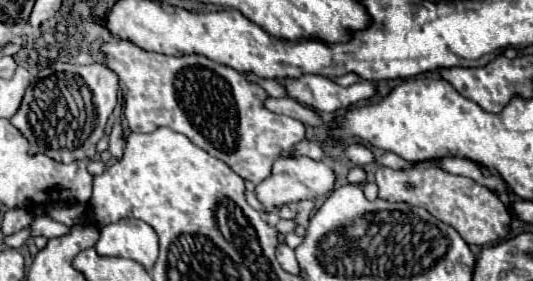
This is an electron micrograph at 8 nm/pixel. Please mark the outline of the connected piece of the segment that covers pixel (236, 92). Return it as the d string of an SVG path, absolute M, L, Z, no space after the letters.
M130 41L104 43L102 51L106 53L106 65L126 87L124 115L132 131L152 133L158 127L170 127L184 133L194 145L206 149L254 185L270 175L272 163L282 153L292 153L304 141L306 127L298 119L270 113L262 105L268 93L228 65L204 55L168 57L150 53Z

